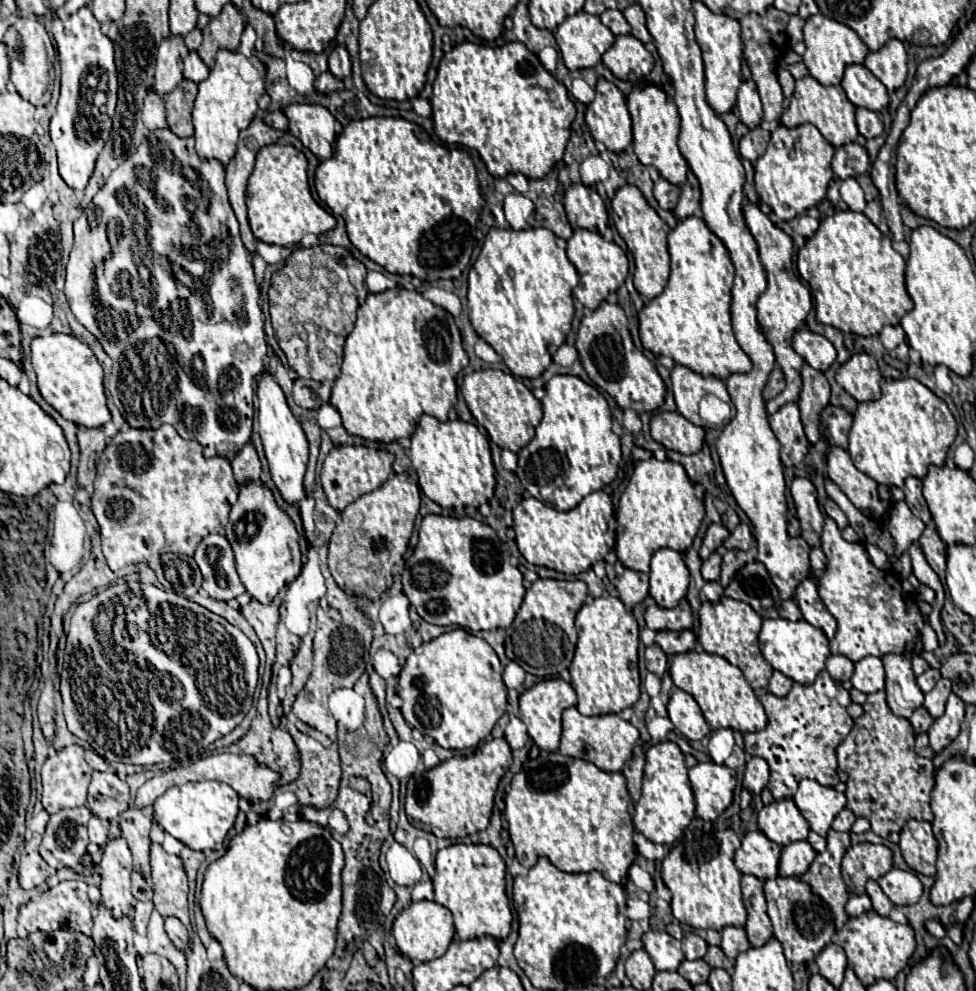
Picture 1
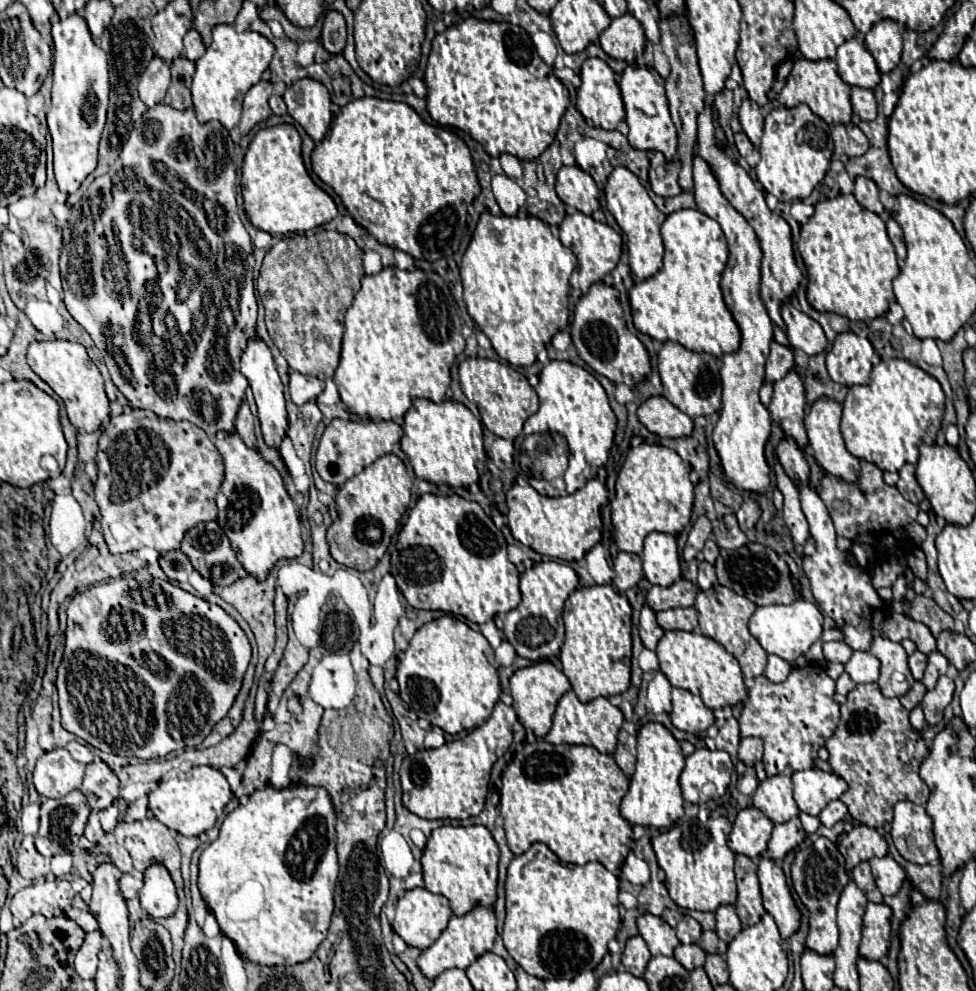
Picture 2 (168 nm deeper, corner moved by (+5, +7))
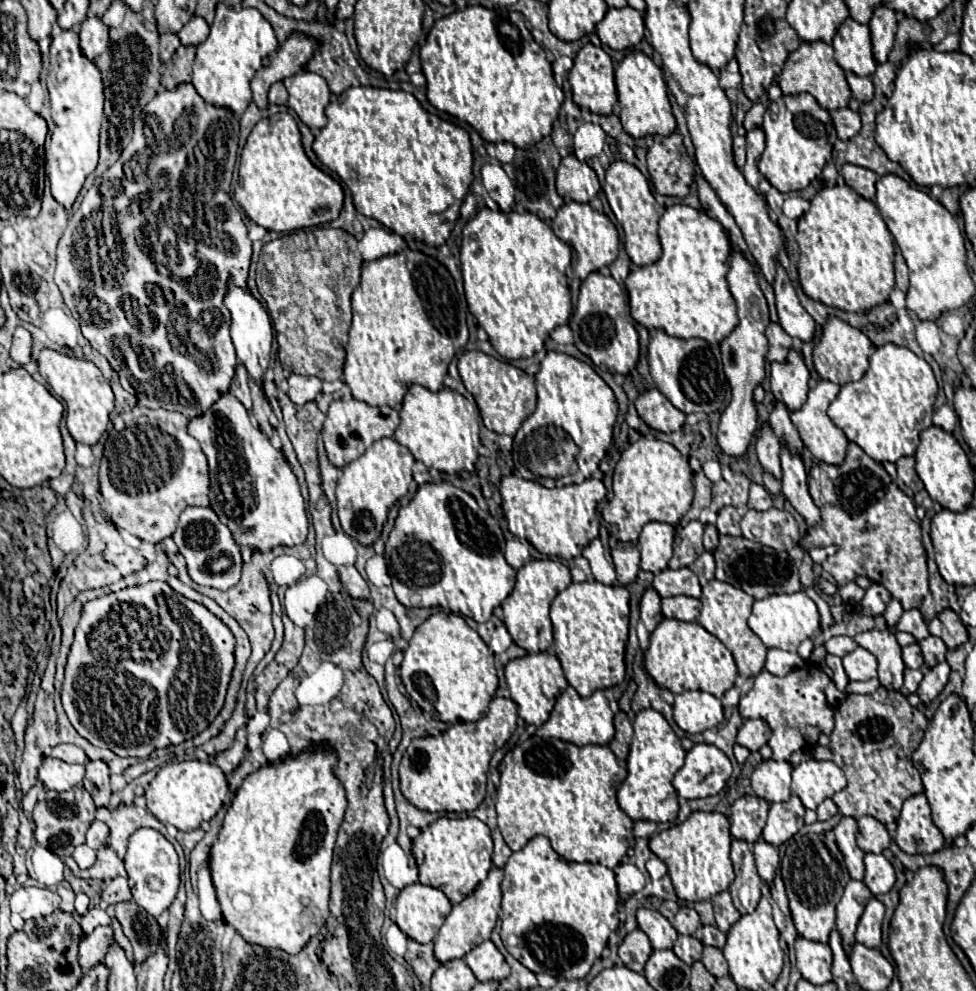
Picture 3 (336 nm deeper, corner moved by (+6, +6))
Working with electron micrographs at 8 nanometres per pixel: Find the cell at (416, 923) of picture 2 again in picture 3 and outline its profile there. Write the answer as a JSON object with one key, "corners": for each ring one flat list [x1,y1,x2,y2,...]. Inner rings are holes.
{"corners":[[414,883,400,891,394,921,410,939,432,943,450,909,452,903,440,889]]}

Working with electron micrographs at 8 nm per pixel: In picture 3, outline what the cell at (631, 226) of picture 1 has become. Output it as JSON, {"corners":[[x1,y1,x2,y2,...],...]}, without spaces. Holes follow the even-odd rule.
{"corners":[[614,161,608,171,606,171,606,183,604,183,604,193,608,197,608,203,618,219,618,223,624,229,626,235,626,253,632,259,634,265,644,267,656,263,660,259,662,249,660,249,660,239,658,239,658,211,656,211,656,199,650,191,650,185,646,177,630,163,626,161]]}

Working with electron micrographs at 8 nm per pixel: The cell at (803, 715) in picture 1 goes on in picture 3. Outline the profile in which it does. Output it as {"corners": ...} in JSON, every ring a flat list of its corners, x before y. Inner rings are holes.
{"corners":[[814,663,788,673,786,677,776,677,766,669,754,679,754,687,740,699,738,711,742,719,764,719,772,735,768,745,772,749,772,759,790,761,796,751,810,751,818,737,830,735,834,731,834,711,826,701,824,689,828,687,830,677]]}

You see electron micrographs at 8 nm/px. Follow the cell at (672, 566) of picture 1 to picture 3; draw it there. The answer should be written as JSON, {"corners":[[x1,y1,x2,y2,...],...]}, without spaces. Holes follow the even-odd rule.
{"corners":[[652,521,646,523,640,539,638,549,642,555,642,569,658,575,660,571,668,569,668,561,672,559,672,545,674,545,674,527,668,523]]}

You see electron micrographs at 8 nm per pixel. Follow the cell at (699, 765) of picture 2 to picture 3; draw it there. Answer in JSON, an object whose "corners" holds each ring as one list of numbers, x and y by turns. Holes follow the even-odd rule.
{"corners":[[694,745,674,777,674,787,684,799,716,795,732,775,730,759,714,745]]}

